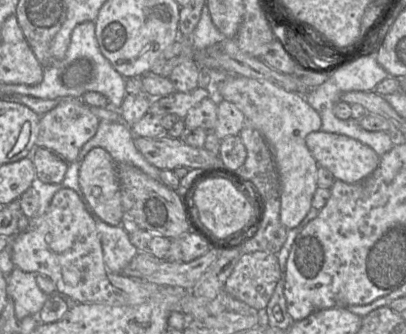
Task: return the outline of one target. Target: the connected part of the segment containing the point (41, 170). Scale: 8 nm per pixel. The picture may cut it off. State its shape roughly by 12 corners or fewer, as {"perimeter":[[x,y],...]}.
{"perimeter":[[34,147],[37,179],[61,183],[69,166],[62,157],[44,147]]}

